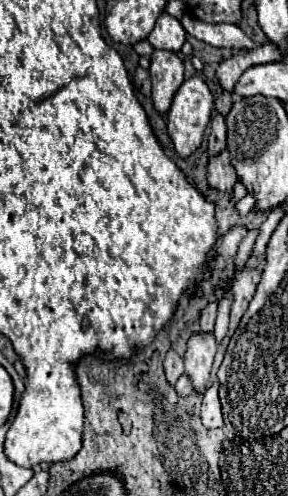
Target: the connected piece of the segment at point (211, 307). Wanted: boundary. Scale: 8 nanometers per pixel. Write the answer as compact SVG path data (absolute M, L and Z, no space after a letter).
M209 302L201 312L201 330L213 330L217 314L217 302Z

